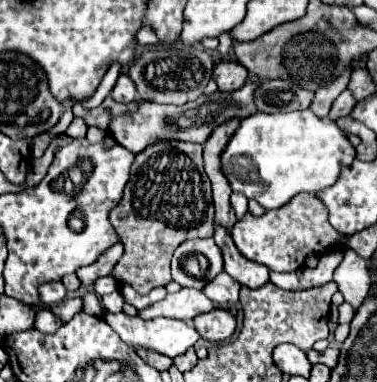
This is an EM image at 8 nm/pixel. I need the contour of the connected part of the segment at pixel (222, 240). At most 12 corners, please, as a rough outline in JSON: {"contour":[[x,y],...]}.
{"contour":[[225,226],[213,238],[223,252],[225,272],[239,284],[261,288],[269,268],[245,258]]}

